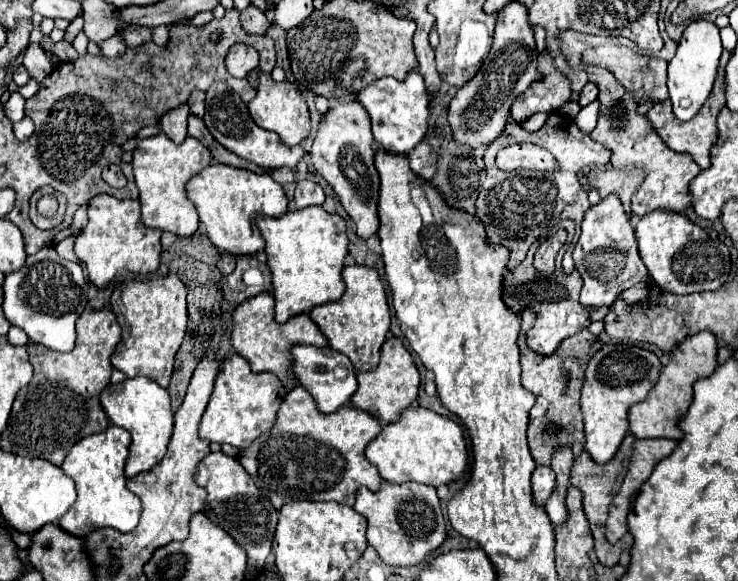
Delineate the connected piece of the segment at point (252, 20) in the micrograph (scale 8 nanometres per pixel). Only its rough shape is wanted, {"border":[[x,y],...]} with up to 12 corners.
{"border":[[252,4],[240,12],[242,28],[266,34],[270,28],[264,12]]}

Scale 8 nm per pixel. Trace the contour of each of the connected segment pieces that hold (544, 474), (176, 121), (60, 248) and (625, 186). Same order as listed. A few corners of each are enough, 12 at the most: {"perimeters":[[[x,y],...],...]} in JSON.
{"perimeters":[[[536,466],[532,496],[536,506],[546,506],[554,486],[554,470]],[[186,104],[166,112],[160,118],[162,130],[176,144],[184,142]],[[69,236],[54,246],[58,255],[80,263],[74,253],[75,238]],[[644,170],[588,172],[600,196],[620,194],[626,210],[644,182]]]}

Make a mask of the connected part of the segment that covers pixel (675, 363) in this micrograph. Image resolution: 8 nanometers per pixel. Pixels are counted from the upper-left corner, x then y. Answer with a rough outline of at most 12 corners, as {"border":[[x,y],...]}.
{"border":[[704,330],[630,408],[636,438],[680,440],[678,420],[692,384],[718,368],[716,338]]}

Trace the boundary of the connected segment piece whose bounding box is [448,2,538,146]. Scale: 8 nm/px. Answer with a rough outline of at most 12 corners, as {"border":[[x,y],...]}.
{"border":[[508,2],[476,76],[450,102],[454,140],[500,136],[536,78],[528,8]]}

